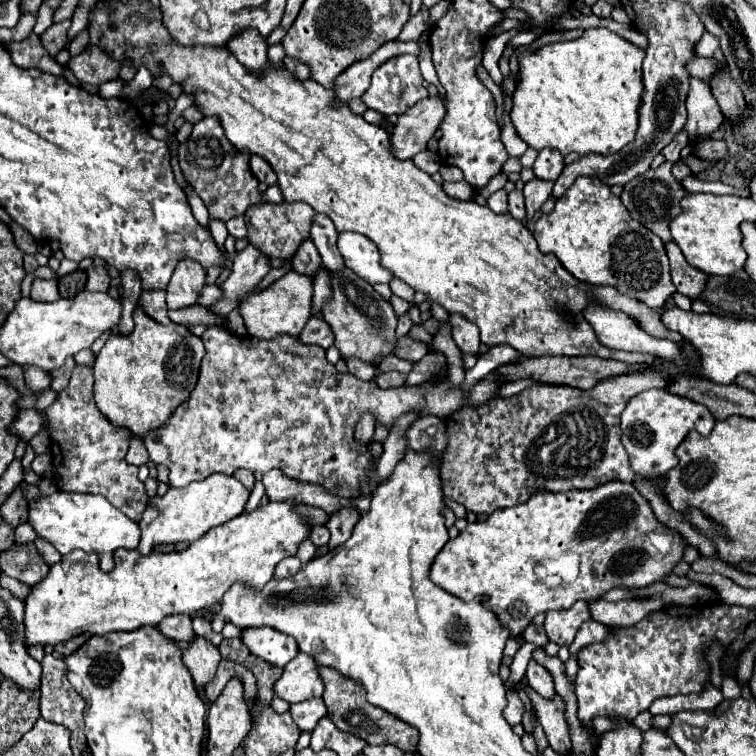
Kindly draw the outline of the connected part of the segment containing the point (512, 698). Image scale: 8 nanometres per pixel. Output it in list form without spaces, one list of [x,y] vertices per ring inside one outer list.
[[[515,690],[507,692],[507,706],[505,706],[505,710],[503,710],[505,720],[507,720],[511,726],[515,726],[515,724],[521,724],[523,714],[525,714],[525,706],[523,706],[521,698],[517,696],[517,692],[515,692]]]

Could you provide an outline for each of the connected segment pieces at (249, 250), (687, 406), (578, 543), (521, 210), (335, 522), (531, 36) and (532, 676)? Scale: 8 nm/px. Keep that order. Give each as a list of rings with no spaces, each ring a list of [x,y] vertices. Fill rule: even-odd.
[[[249,244],[243,252],[237,252],[233,260],[233,270],[231,276],[221,284],[223,288],[223,298],[211,306],[211,310],[221,310],[221,316],[227,317],[235,308],[235,302],[255,288],[265,274],[271,270],[271,262],[267,256],[261,256],[253,244]]]
[[[655,388],[633,396],[633,400],[629,400],[627,408],[621,414],[621,430],[623,430],[621,442],[629,454],[633,472],[645,478],[655,478],[675,468],[677,466],[675,448],[695,428],[697,420],[699,420],[699,430],[713,430],[715,418],[703,404]]]
[[[613,480],[613,482],[607,482],[607,484],[601,484],[599,488],[587,488],[587,490],[567,490],[567,492],[535,492],[527,502],[521,502],[521,504],[515,504],[511,508],[499,508],[497,512],[493,512],[485,522],[473,522],[469,524],[463,532],[459,532],[459,536],[455,540],[449,540],[443,550],[437,554],[437,560],[433,562],[431,566],[431,574],[429,578],[441,586],[443,590],[451,592],[453,596],[459,596],[461,600],[465,602],[481,602],[487,610],[495,612],[497,618],[501,620],[501,624],[505,628],[509,628],[511,636],[519,636],[527,626],[529,622],[541,614],[541,612],[549,612],[549,610],[561,610],[561,608],[571,608],[577,600],[587,600],[587,602],[593,602],[593,600],[599,600],[603,594],[607,594],[611,588],[627,588],[627,590],[641,590],[641,588],[647,588],[649,584],[655,584],[655,582],[661,582],[665,580],[677,562],[683,560],[683,552],[679,552],[677,548],[685,544],[685,540],[673,532],[675,536],[675,546],[673,546],[673,552],[669,556],[661,556],[661,552],[651,544],[649,540],[649,532],[671,532],[671,528],[667,528],[665,524],[661,524],[657,520],[657,516],[653,516],[653,510],[649,508],[649,502],[641,496],[641,492],[637,492],[637,488],[633,488],[633,484],[627,484],[627,482],[619,482],[619,480]]]
[[[521,190],[509,192],[509,212],[517,220],[523,220],[525,218],[525,204],[523,204],[523,192]]]
[[[345,506],[345,508],[339,508],[337,512],[333,512],[327,520],[327,528],[331,532],[331,540],[329,540],[329,548],[333,550],[335,546],[343,544],[349,536],[351,536],[351,530],[353,526],[357,524],[361,514],[357,514],[357,508],[353,506]]]
[[[526,31],[522,33],[517,33],[512,40],[507,43],[507,46],[516,49],[520,46],[530,45],[533,41],[538,38],[538,35],[533,31]]]
[[[530,660],[527,666],[527,680],[529,680],[529,686],[537,692],[537,694],[541,694],[543,698],[547,698],[547,700],[551,700],[551,698],[555,698],[555,686],[553,686],[553,678],[551,678],[551,674],[543,668],[543,666],[539,666],[535,660]]]

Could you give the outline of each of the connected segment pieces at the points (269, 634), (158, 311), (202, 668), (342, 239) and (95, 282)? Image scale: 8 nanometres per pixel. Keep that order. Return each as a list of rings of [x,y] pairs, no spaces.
[[[245,628],[245,632],[241,632],[241,640],[251,654],[281,668],[299,652],[293,636],[281,634],[275,628]]]
[[[143,292],[139,302],[137,302],[153,320],[161,322],[161,324],[169,324],[169,316],[167,316],[167,304],[165,304],[165,292]]]
[[[199,636],[183,652],[183,664],[191,672],[193,682],[199,690],[203,690],[205,684],[209,684],[209,680],[213,680],[213,676],[217,674],[219,662],[221,662],[219,650],[209,640],[199,638]]]
[[[339,232],[337,240],[339,252],[345,258],[345,266],[365,278],[369,284],[377,282],[391,282],[391,272],[381,268],[377,246],[355,232]]]
[[[103,266],[87,268],[87,276],[89,276],[89,280],[87,280],[85,288],[89,292],[107,292],[109,290],[111,278],[109,278],[109,274],[107,274],[107,270]]]

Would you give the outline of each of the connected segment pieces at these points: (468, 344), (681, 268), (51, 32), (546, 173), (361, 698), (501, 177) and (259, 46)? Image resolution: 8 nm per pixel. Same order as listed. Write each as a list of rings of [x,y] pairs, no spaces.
[[[457,314],[449,316],[449,322],[451,322],[451,328],[453,328],[453,340],[459,346],[459,350],[463,354],[477,356],[479,346],[481,346],[479,328],[475,324],[471,324],[469,320],[463,320],[463,316],[457,316]]]
[[[669,242],[665,248],[671,264],[671,278],[677,286],[677,292],[685,294],[691,300],[697,300],[697,296],[701,296],[701,288],[705,288],[707,274],[701,274],[699,270],[689,266],[681,248],[675,242]]]
[[[63,20],[63,22],[59,22],[59,24],[53,24],[51,28],[47,28],[47,30],[41,34],[43,48],[47,50],[49,56],[57,56],[57,52],[67,46],[67,42],[69,42],[69,38],[67,38],[69,28],[71,28],[71,20]]]
[[[545,148],[537,156],[537,160],[533,164],[533,172],[541,180],[557,180],[561,170],[563,170],[563,166],[565,166],[563,154],[553,150],[553,148]]]
[[[319,666],[317,668],[323,684],[325,684],[325,692],[323,692],[323,700],[325,700],[325,706],[327,706],[327,718],[343,732],[349,732],[353,736],[359,736],[363,738],[365,742],[369,744],[395,744],[399,748],[403,748],[403,752],[417,752],[417,730],[409,724],[405,724],[403,720],[395,718],[393,714],[373,706],[367,702],[365,698],[365,690],[361,684],[353,682],[353,680],[347,680],[345,676],[341,676],[339,672],[335,672],[333,668],[325,668],[325,666]]]
[[[499,172],[497,176],[493,176],[493,180],[489,180],[489,184],[487,184],[485,188],[481,188],[481,194],[483,194],[483,198],[489,198],[493,192],[501,190],[501,188],[505,186],[505,182],[507,182],[507,176],[505,176],[503,172]]]
[[[243,30],[227,44],[229,52],[245,66],[249,72],[261,76],[269,68],[265,38],[257,30]]]

